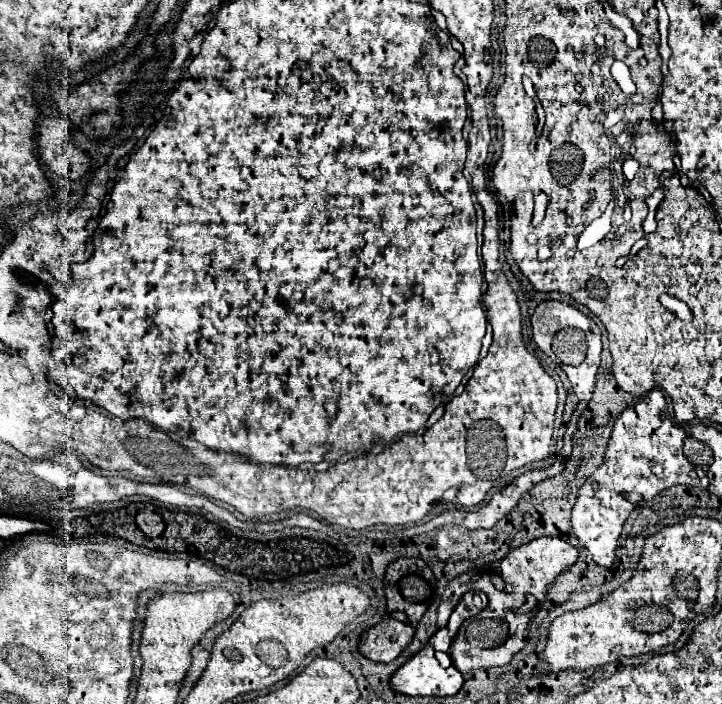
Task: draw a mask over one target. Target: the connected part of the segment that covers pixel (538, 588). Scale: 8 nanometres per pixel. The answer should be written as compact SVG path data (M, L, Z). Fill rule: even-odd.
M538 538L532 540L516 550L512 550L504 560L494 564L494 572L504 580L504 582L518 582L518 588L514 588L516 596L536 596L540 602L544 602L546 592L550 588L550 584L558 578L558 574L562 574L566 568L570 568L574 562L578 560L578 550L564 542L562 538Z

